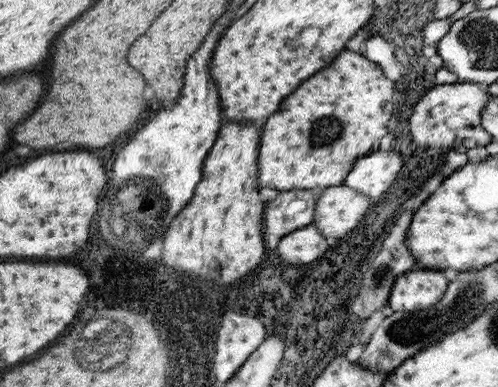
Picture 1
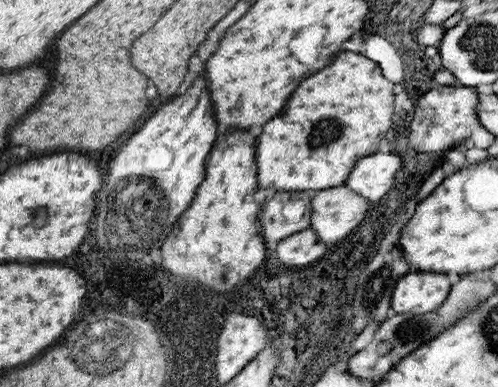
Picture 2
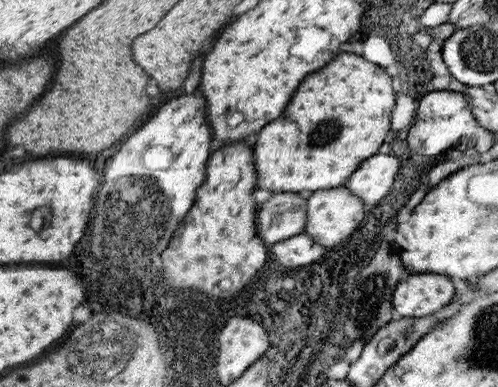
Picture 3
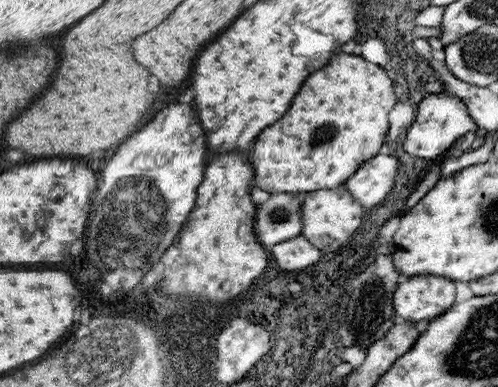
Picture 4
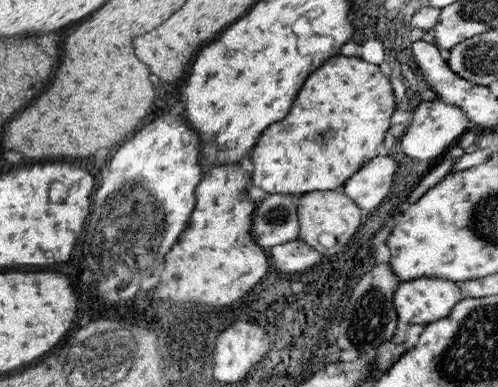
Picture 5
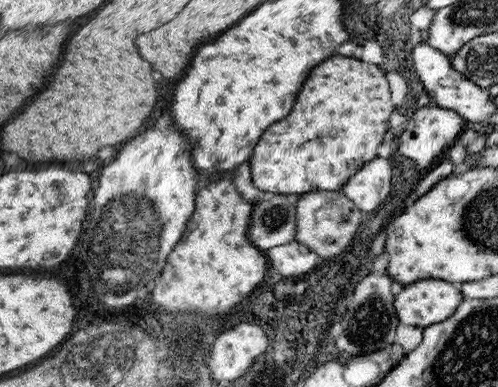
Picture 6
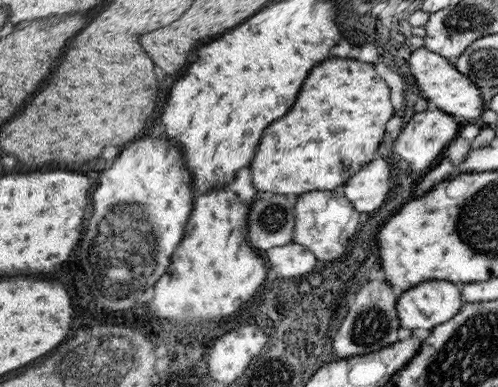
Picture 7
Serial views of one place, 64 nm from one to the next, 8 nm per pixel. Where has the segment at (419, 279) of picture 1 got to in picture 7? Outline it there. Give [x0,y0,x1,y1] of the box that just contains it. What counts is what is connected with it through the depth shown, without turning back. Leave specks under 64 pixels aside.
[397,280,465,330]

